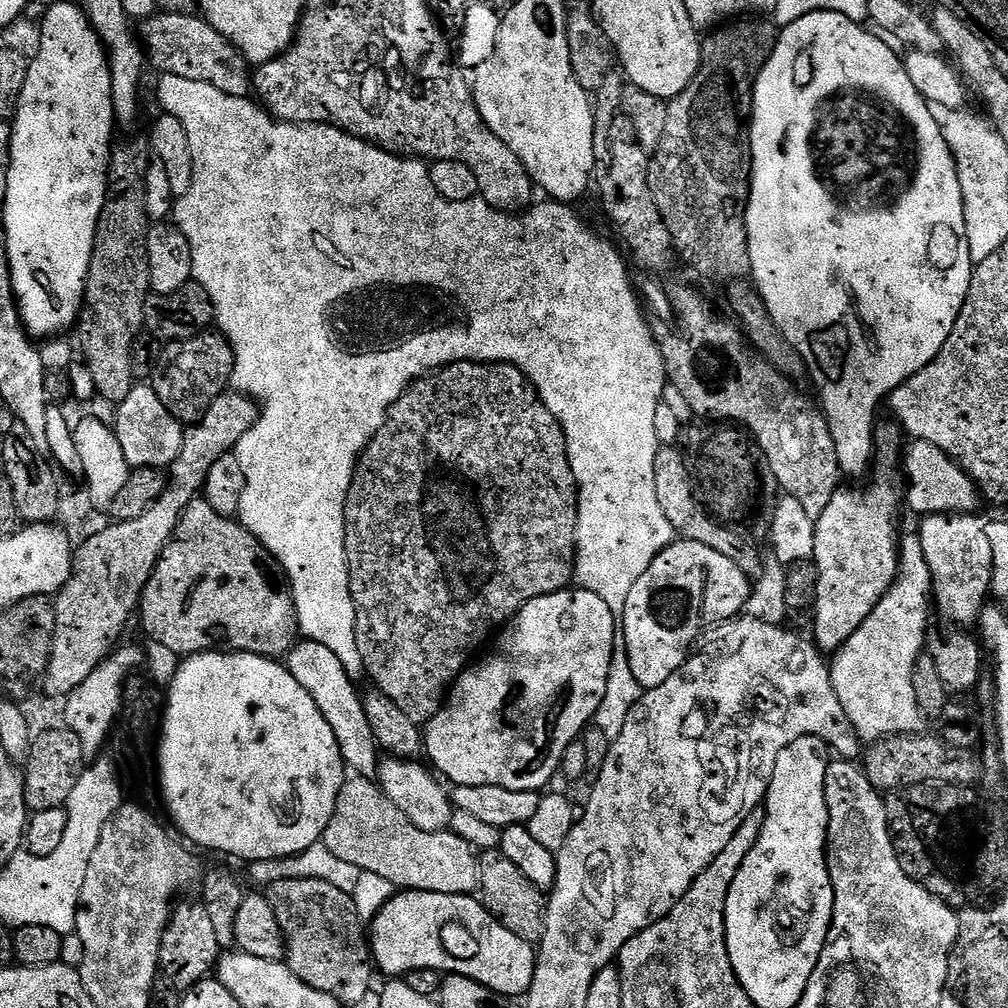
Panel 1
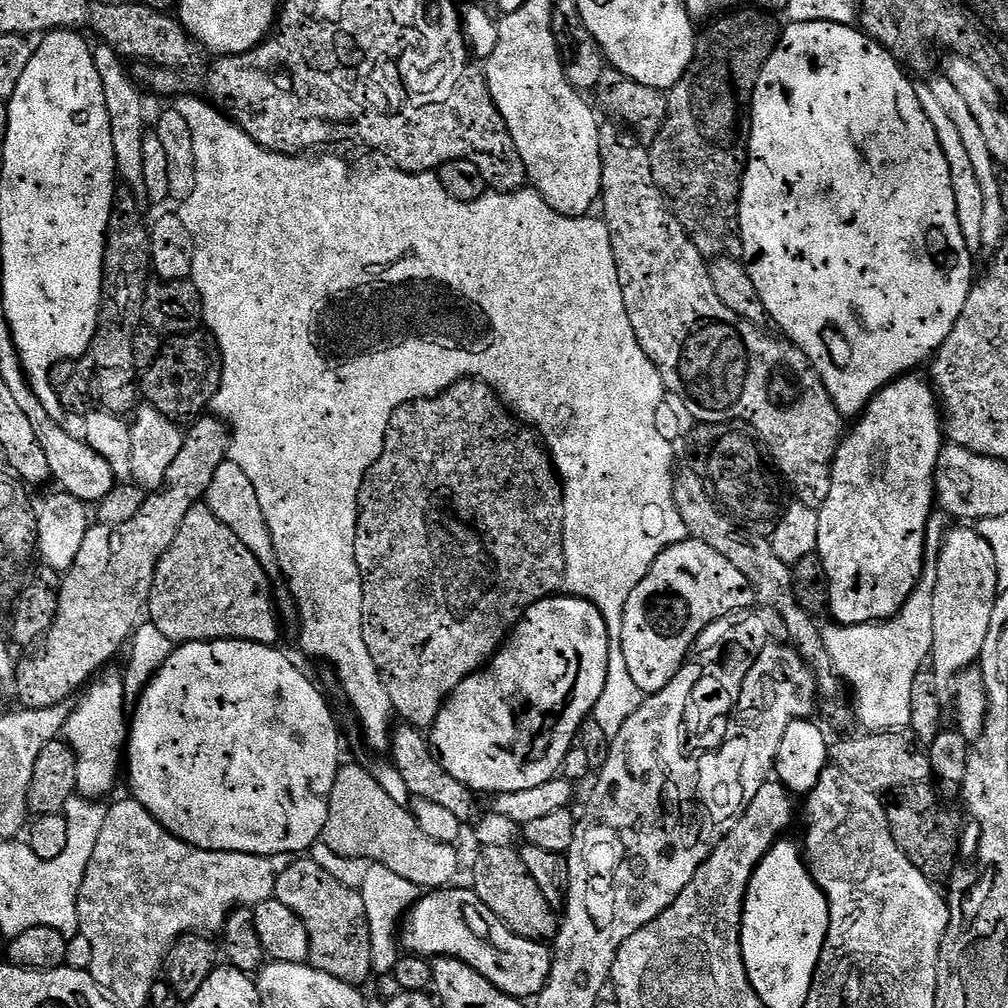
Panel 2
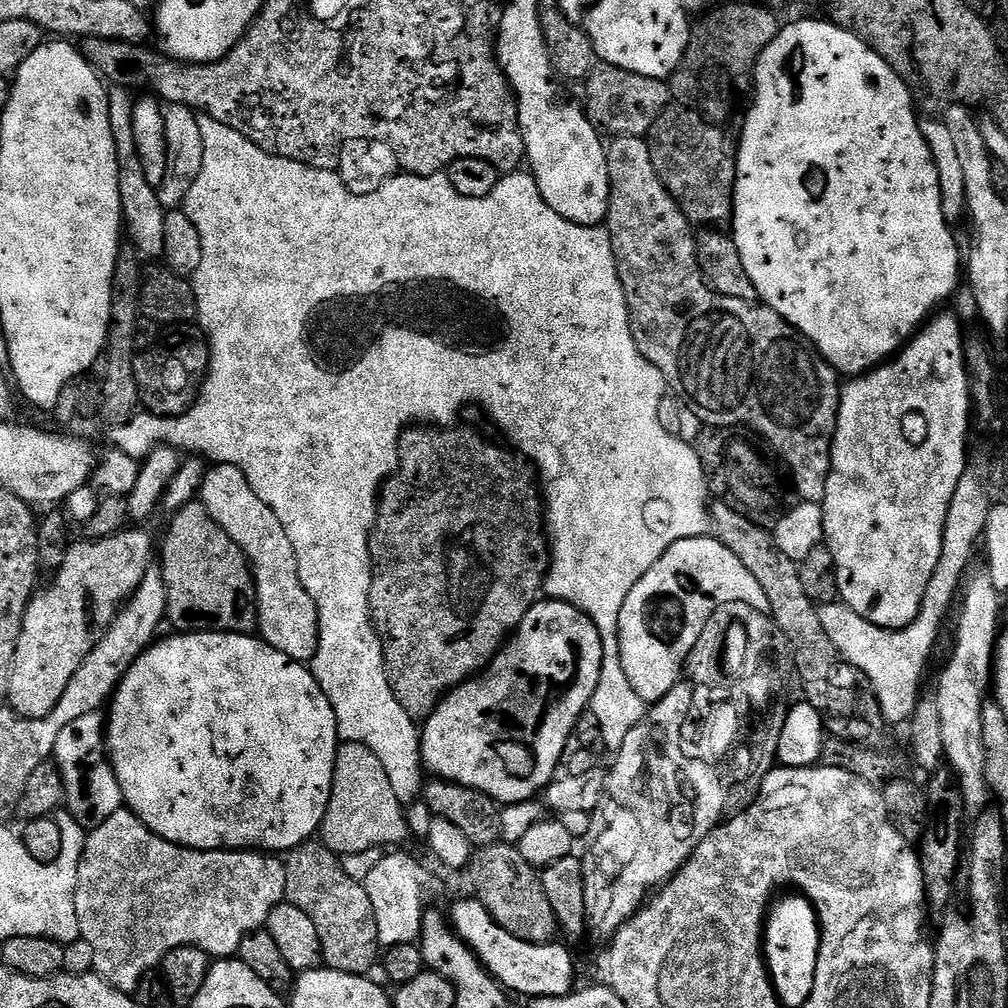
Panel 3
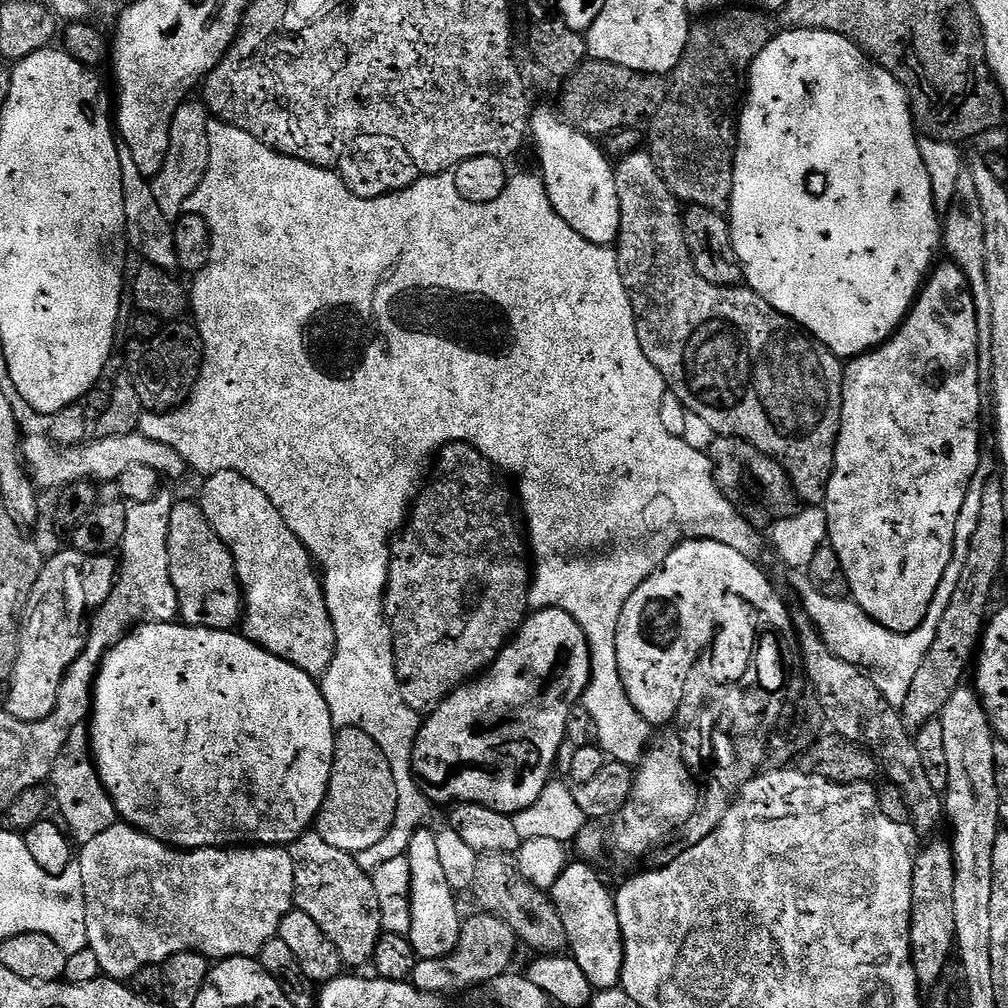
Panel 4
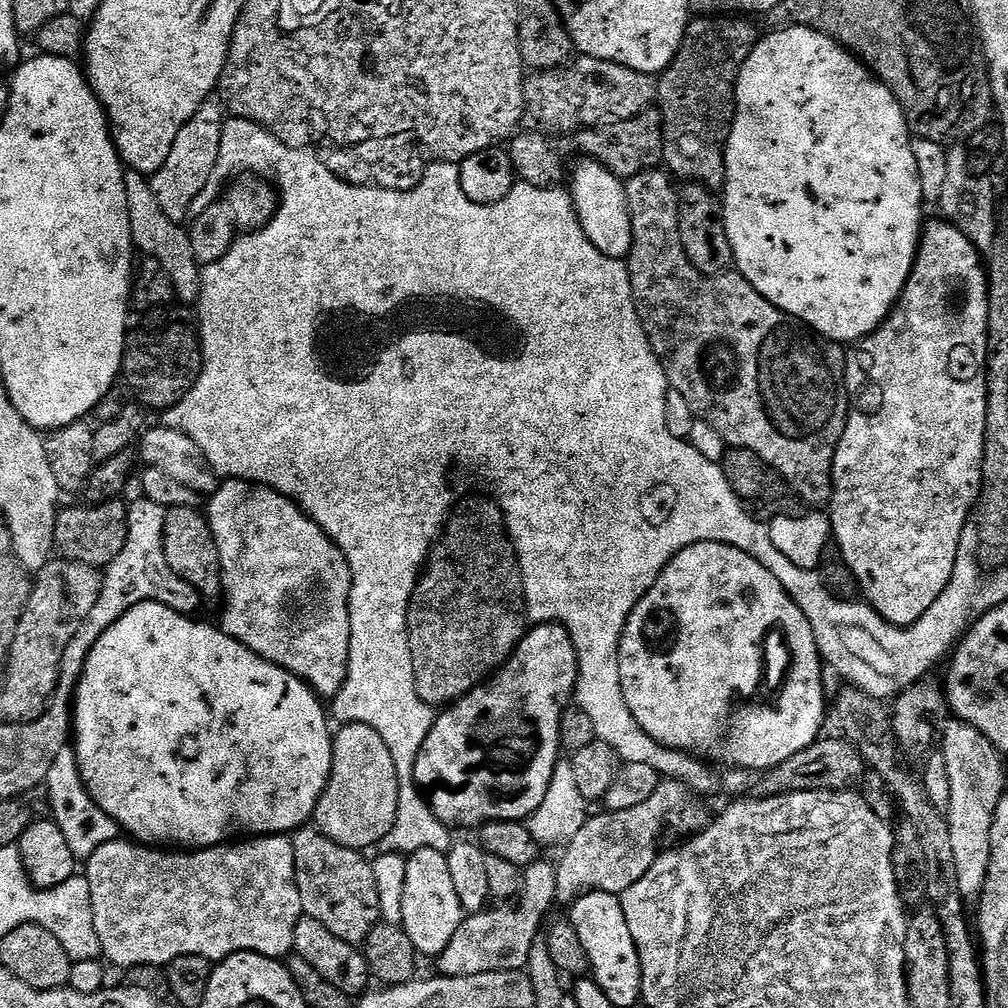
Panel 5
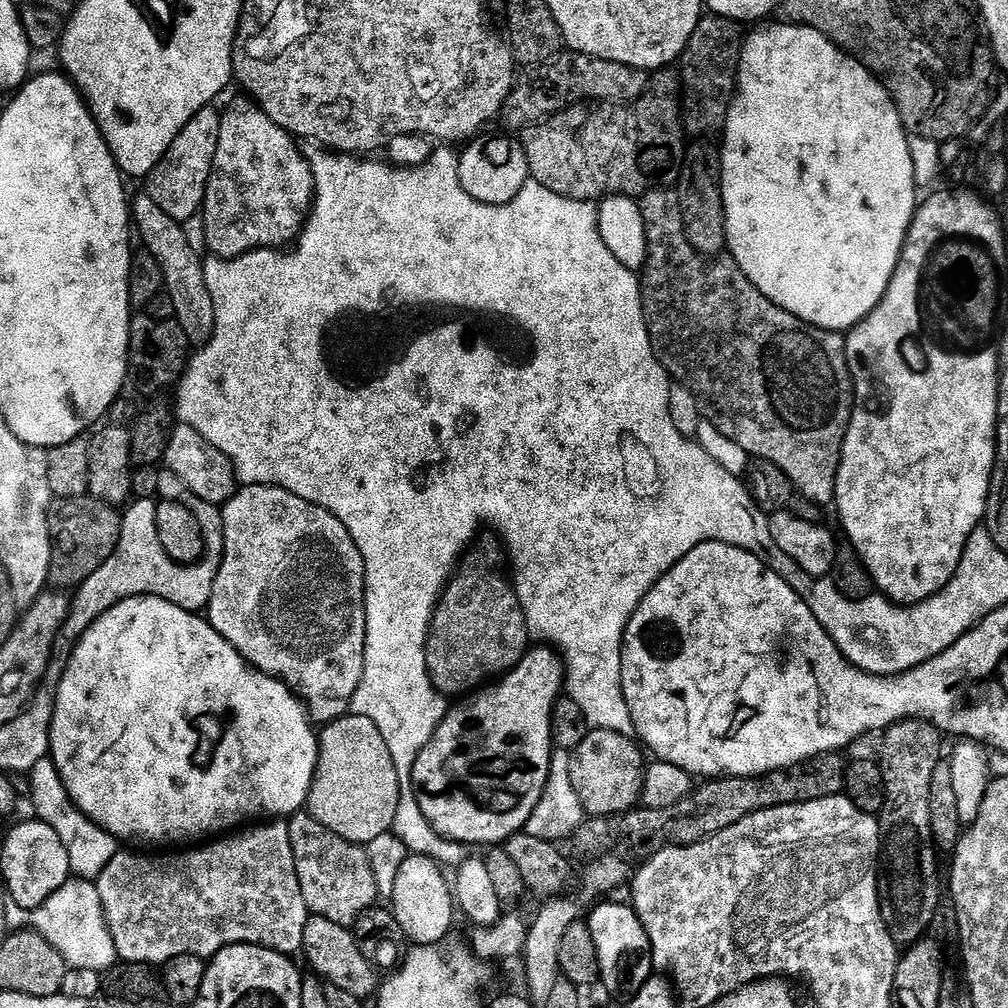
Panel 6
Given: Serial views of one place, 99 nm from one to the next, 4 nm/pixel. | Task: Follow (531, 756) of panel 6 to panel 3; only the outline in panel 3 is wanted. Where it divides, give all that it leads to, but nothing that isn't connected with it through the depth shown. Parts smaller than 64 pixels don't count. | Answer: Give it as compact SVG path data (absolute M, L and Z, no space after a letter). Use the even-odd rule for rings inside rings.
M541 599L524 615L507 643L492 657L492 663L453 688L423 721L423 767L433 777L478 790L500 806L531 801L532 795L541 793L557 775L556 767L561 767L566 756L564 747L573 739L582 713L589 711L603 665L602 642L592 619L564 600Z

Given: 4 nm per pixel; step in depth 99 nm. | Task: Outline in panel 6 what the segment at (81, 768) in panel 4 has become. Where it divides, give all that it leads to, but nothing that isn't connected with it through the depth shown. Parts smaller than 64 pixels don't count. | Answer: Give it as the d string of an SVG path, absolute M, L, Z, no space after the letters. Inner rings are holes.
M45 758L32 767L30 773L32 779L32 808L35 819L40 820L58 838L62 838L62 846L66 846L66 854L70 854L70 870L72 876L95 882L110 866L110 858L114 858L118 851L118 841L116 837L111 836L106 830L102 830L70 798L66 786L56 769L56 763L51 758Z

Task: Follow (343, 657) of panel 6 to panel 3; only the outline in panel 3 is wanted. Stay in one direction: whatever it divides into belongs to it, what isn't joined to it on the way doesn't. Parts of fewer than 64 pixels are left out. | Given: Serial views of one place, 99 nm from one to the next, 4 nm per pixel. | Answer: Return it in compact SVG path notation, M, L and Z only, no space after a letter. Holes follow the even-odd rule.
M216 464L207 473L199 499L205 510L230 534L232 541L248 557L256 578L256 601L262 609L262 623L258 632L264 643L286 654L292 660L311 662L320 645L318 610L306 594L298 574L294 546L274 510L254 494L246 474L233 464Z

